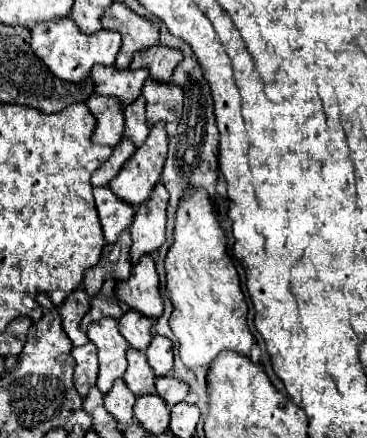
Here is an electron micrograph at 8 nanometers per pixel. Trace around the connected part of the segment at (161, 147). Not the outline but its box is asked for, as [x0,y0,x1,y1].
[109,123,167,207]

